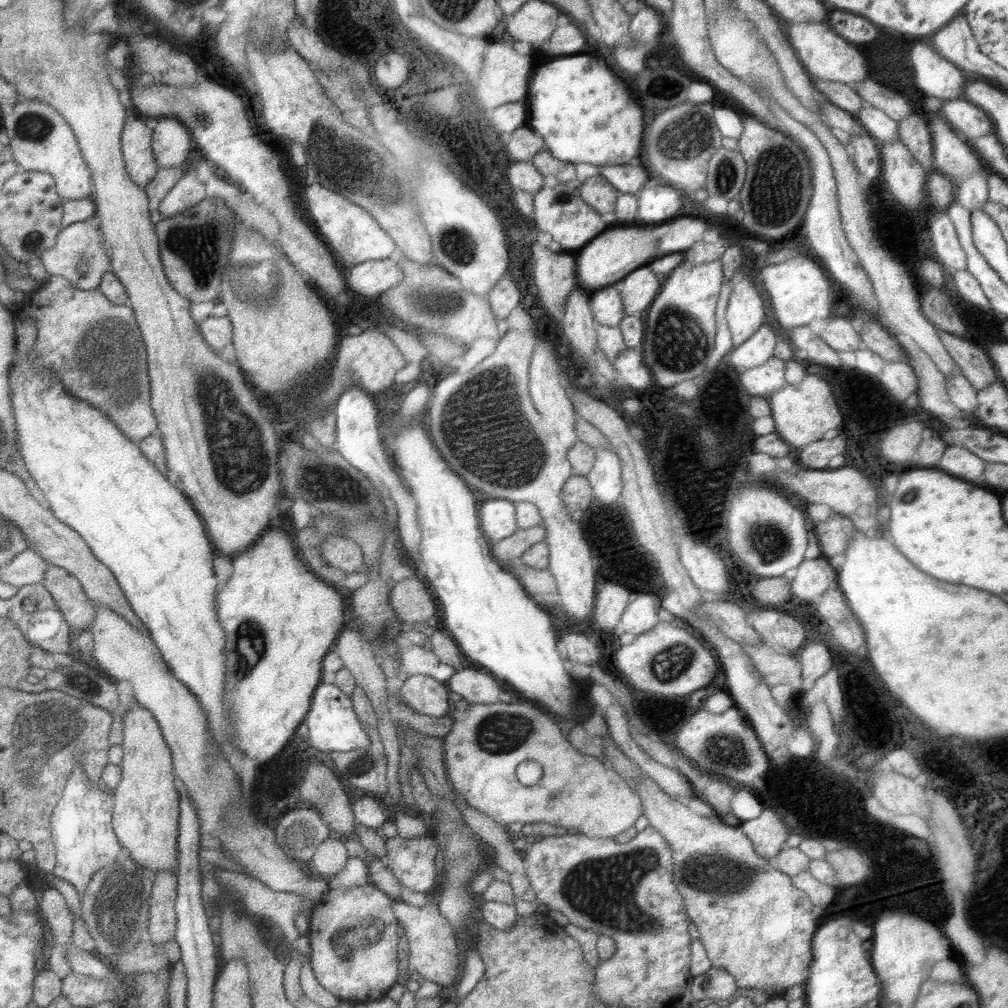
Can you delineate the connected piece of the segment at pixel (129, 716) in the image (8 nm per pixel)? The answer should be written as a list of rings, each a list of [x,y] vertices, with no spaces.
[[[133,702],[129,706],[129,712],[123,718],[123,764],[121,768],[121,782],[115,790],[111,790],[111,796],[115,798],[115,806],[113,806],[113,832],[117,836],[117,842],[121,848],[129,850],[129,858],[131,864],[137,864],[139,868],[143,868],[145,872],[157,874],[161,870],[169,870],[175,872],[177,870],[177,834],[179,834],[179,792],[175,790],[173,784],[173,758],[171,758],[171,750],[165,744],[165,738],[161,734],[161,728],[157,724],[157,720],[151,716],[149,710],[139,710],[137,704]]]

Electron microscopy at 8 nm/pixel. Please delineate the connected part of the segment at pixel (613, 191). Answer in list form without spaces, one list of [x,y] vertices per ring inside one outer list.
[[[591,176],[583,182],[583,186],[579,188],[579,196],[601,216],[607,212],[615,212],[617,208],[617,196],[619,190],[609,184],[603,176]]]

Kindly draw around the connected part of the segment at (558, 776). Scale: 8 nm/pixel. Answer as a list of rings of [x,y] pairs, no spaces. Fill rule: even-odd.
[[[469,704],[465,710],[451,710],[453,726],[443,738],[445,772],[453,790],[473,806],[475,810],[487,814],[499,826],[509,826],[511,822],[527,824],[555,824],[569,832],[579,832],[589,838],[615,838],[623,830],[631,828],[633,822],[643,814],[643,804],[637,792],[627,786],[627,780],[613,772],[613,768],[603,766],[599,758],[585,756],[577,752],[565,734],[561,734],[557,720],[535,708],[523,704]],[[523,760],[535,760],[543,768],[543,776],[533,786],[523,786],[515,778],[515,768]]]

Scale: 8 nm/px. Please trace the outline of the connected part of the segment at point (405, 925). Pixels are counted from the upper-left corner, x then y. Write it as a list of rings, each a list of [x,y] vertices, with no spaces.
[[[397,900],[397,902],[393,902],[391,910],[393,910],[393,918],[401,924],[403,934],[409,938],[407,974],[399,976],[397,982],[403,984],[409,980],[411,974],[419,974],[425,978],[425,982],[431,982],[439,988],[447,988],[449,984],[453,984],[453,980],[457,978],[457,974],[461,974],[461,968],[463,968],[463,962],[459,960],[461,946],[457,944],[457,938],[453,936],[449,922],[439,914],[435,902],[429,900],[429,904],[425,904],[423,908],[413,908],[413,906]]]

